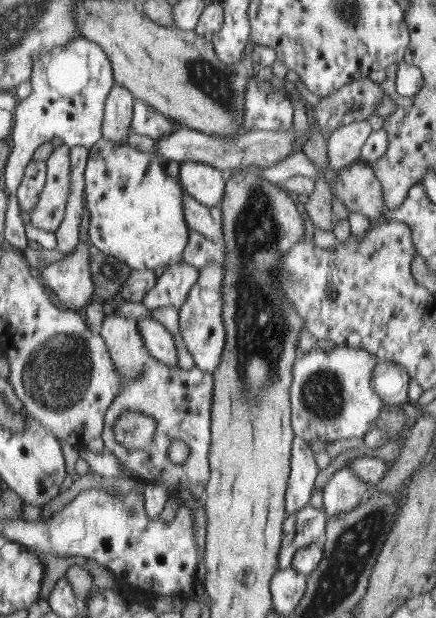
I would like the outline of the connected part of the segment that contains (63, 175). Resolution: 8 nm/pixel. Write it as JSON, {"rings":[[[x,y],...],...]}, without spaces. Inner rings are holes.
{"rings":[[[65,144],[52,147],[45,162],[46,184],[30,217],[33,227],[55,233],[62,225],[70,197],[70,147]]]}

